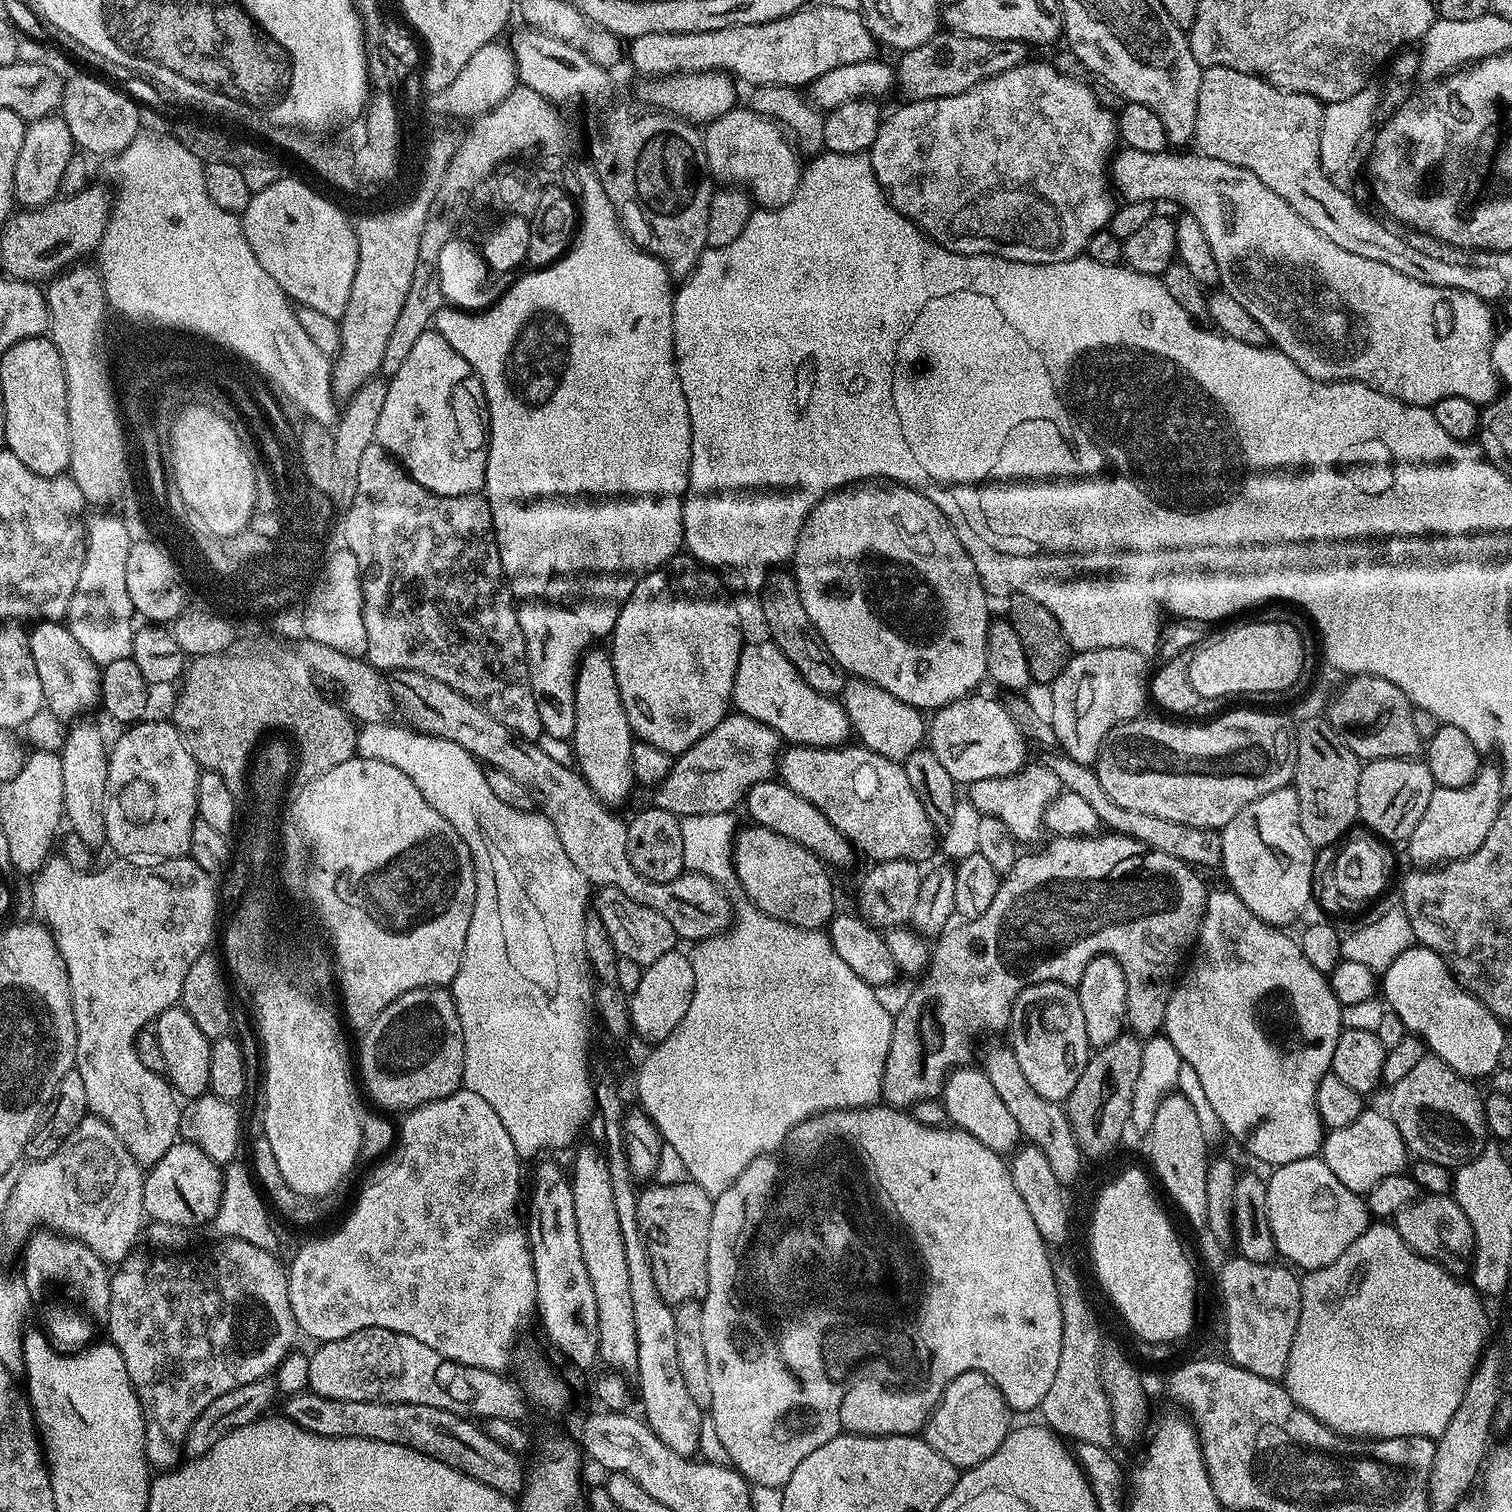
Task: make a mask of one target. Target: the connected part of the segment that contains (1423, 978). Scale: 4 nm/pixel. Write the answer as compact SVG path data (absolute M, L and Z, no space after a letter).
M1413 946L1398 954L1398 958L1383 969L1382 992L1383 988L1387 1007L1398 1014L1405 1029L1419 1036L1427 1051L1446 1062L1459 1076L1491 1077L1497 1071L1504 1052L1505 1025L1477 996L1457 984L1437 952Z

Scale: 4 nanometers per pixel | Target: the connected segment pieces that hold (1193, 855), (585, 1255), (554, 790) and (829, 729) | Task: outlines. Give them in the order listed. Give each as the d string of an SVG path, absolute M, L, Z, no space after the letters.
M1054 750L1045 751L1040 758L1044 768L1048 768L1058 776L1061 787L1069 793L1081 797L1088 806L1092 807L1098 816L1101 825L1115 835L1128 836L1132 840L1142 841L1143 844L1155 849L1157 852L1168 853L1175 856L1190 866L1216 866L1221 865L1220 860L1220 836L1217 829L1190 827L1182 823L1170 822L1168 819L1158 818L1157 815L1144 814L1138 810L1127 810L1118 806L1113 799L1106 794L1095 777L1095 771L1089 766L1075 763L1063 752Z
M592 1148L578 1149L576 1161L572 1164L570 1185L574 1198L574 1218L578 1222L578 1242L582 1246L582 1262L586 1262L586 1274L590 1274L590 1286L594 1286L594 1302L598 1312L598 1356L612 1367L609 1369L620 1374L632 1374L638 1362L634 1310L630 1302L630 1276L626 1271L626 1246L622 1242L622 1226L618 1226L618 1210L612 1193L614 1177L608 1170L608 1163Z
M417 672L399 673L398 680L404 684L394 688L394 704L395 706L397 704L406 715L412 716L411 727L417 732L423 732L426 736L442 736L450 742L458 742L458 746L465 748L470 755L476 757L477 761L483 762L488 768L502 770L502 774L514 778L514 782L521 784L532 795L533 805L552 823L558 834L558 842L562 842L562 850L566 850L570 862L574 862L574 866L584 875L585 880L596 886L617 888L622 890L622 894L626 894L626 898L650 906L658 914L662 914L662 918L666 918L666 922L670 922L670 926L681 941L708 940L717 935L729 923L730 918L722 918L722 912L714 914L710 910L690 908L690 906L686 906L686 902L676 900L676 896L674 896L674 900L664 900L664 882L646 880L638 875L630 866L630 858L626 854L627 825L608 813L611 811L608 811L605 805L596 799L579 771L573 770L571 767L568 769L566 765L559 764L550 753L539 752L536 746L529 746L525 741L517 738L506 726L502 726L500 722L490 718L490 714L486 714L486 710L482 710L477 704L470 702L462 694L458 694L458 690L450 690L450 686L446 686L446 682L438 682L434 678L423 676Z
M771 642L741 647L732 704L740 707L737 709L743 715L770 726L789 745L838 748L849 743L850 725L843 703L809 686L798 670L794 670L786 654L782 654Z

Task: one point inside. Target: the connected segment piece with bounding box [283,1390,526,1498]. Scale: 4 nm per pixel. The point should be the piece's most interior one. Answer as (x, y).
(440, 1433)

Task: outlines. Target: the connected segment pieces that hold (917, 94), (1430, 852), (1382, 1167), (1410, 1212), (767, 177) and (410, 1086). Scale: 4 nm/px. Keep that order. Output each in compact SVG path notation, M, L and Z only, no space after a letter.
M963 34L951 35L934 35L930 42L899 57L900 65L895 65L894 76L905 97L926 100L929 96L953 96L979 84L985 76L996 76L1016 64L1025 63L1026 45L1022 40L995 41Z
M1485 763L1475 783L1467 788L1433 787L1430 806L1426 806L1422 822L1418 822L1414 834L1406 841L1408 856L1416 863L1413 865L1443 866L1474 854L1486 842L1486 834L1490 834L1502 807L1502 772L1493 764Z
M1365 1110L1350 1126L1333 1128L1323 1137L1322 1140L1322 1159L1326 1166L1337 1176L1338 1181L1357 1194L1367 1194L1371 1192L1372 1187L1381 1184L1382 1181L1389 1178L1396 1178L1401 1175L1400 1171L1405 1168L1410 1160L1410 1153L1404 1144L1402 1134L1398 1126L1394 1126L1391 1115L1380 1112Z
M1424 1194L1421 1196L1421 1200L1413 1199L1395 1213L1394 1227L1398 1230L1402 1242L1406 1242L1406 1246L1419 1256L1425 1256L1435 1264L1441 1264L1447 1272L1467 1273L1472 1253L1476 1251L1470 1220L1466 1218L1466 1214L1458 1207L1451 1195Z
M735 108L711 121L710 126L705 127L708 129L702 132L707 171L713 177L716 175L725 180L725 185L743 186L757 201L766 199L768 195L776 196L779 192L781 201L793 199L802 183L802 163L772 124L775 123L771 119L750 108Z
M447 987L443 988L415 988L413 992L402 994L390 1006L386 1006L386 1010L382 1010L382 1014L378 1014L378 1018L374 1023L363 1029L362 1036L364 1041L360 1044L360 1072L358 1068L358 1080L364 1083L364 1088L368 1091L368 1096L377 1104L377 1109L383 1110L385 1113L400 1112L399 1114L407 1114L413 1108L420 1108L424 1104L430 1104L435 1100L441 1100L447 1096L452 1096L460 1087L464 1078L464 1035L462 1034L462 1026L458 1018L458 1010L456 1002L452 999L452 993Z

